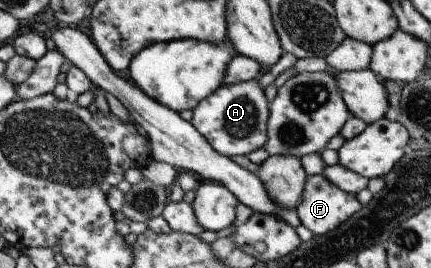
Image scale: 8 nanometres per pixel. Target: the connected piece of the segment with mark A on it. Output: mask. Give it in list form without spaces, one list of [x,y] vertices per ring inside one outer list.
[[[258,80],[239,82],[236,84],[219,85],[219,87],[211,92],[206,98],[203,98],[192,110],[190,124],[198,131],[200,136],[221,155],[230,157],[238,154],[238,156],[247,156],[252,151],[262,149],[266,140],[266,121],[269,115],[269,102],[264,97],[262,86]]]

